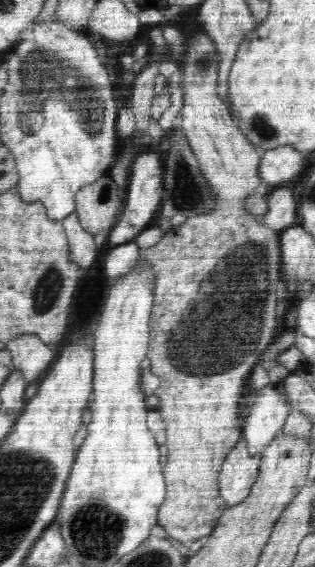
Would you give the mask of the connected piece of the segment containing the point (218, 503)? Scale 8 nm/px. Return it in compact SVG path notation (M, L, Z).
M200 27L194 34L188 37L185 44L185 52L183 59L178 61L179 66L182 69L182 91L183 91L183 108L180 110L178 123L183 131L183 135L187 138L193 154L199 163L202 173L205 175L205 179L209 185L211 185L212 191L218 196L218 206L211 211L211 213L203 213L203 215L196 215L192 218L187 218L187 221L179 227L171 228L169 231L163 233L159 242L153 244L148 248L141 248L141 264L149 262L150 269L153 269L153 290L154 290L154 305L151 311L150 323L149 323L149 343L146 351L146 357L150 359L150 370L153 375L156 375L160 379L160 385L155 390L155 395L160 400L158 411L161 412L162 418L165 419L165 425L167 427L166 443L167 445L167 463L163 465L163 475L165 475L166 494L164 502L160 505L158 511L158 524L165 529L167 535L173 537L177 541L180 541L186 545L196 539L202 538L203 540L208 535L212 534L213 528L216 526L216 522L224 513L224 510L228 505L221 499L219 485L217 485L217 477L219 477L219 471L221 471L221 463L225 461L225 455L237 445L237 439L241 439L241 421L239 421L239 399L243 397L243 387L249 387L249 383L243 383L243 379L247 379L251 375L251 369L255 367L259 355L261 355L267 345L274 341L275 329L277 327L277 321L275 321L275 307L278 303L275 303L275 295L277 295L277 285L279 285L279 270L282 269L281 263L281 252L280 252L280 241L281 235L275 231L271 231L271 228L267 229L265 224L261 224L261 217L259 215L253 215L247 213L243 208L243 203L247 197L251 197L253 193L259 193L260 188L268 193L271 189L269 185L265 185L264 180L261 179L260 175L260 163L262 159L262 152L256 147L253 147L252 143L244 136L244 132L237 127L237 124L232 120L230 111L225 105L225 102L221 99L221 96L217 93L217 71L218 71L218 55L217 48L213 45L213 41L209 37L209 34Z

